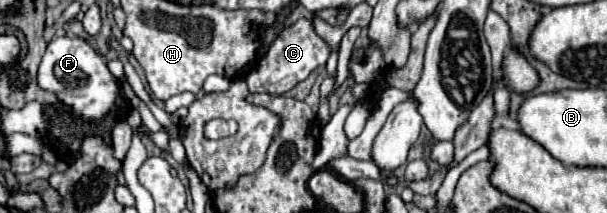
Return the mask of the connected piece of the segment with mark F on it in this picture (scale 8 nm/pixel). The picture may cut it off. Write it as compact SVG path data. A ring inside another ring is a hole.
M69 36L53 38L47 44L47 50L39 64L37 84L43 90L53 92L61 104L71 108L75 118L81 118L85 122L101 120L103 116L107 116L107 112L115 106L121 88L119 80L109 72L107 60L83 38L69 38Z

